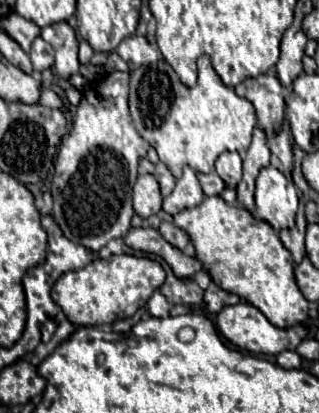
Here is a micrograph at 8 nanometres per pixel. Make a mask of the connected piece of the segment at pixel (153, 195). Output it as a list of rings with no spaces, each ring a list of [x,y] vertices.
[[[139,175],[133,187],[133,209],[141,219],[149,219],[151,215],[161,211],[161,193],[153,175]]]

